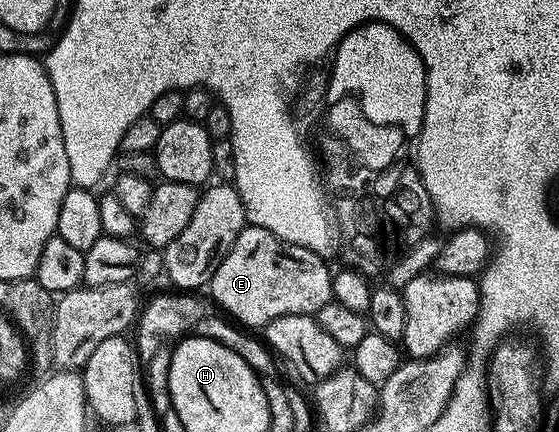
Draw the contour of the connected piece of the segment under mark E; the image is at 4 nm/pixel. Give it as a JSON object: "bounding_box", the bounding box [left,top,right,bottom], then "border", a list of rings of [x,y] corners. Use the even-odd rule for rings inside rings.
{"bounding_box":[208,225,332,329],"border":[[[248,225],[240,233],[240,237],[236,237],[224,261],[220,261],[220,265],[214,269],[208,284],[208,292],[210,291],[211,297],[227,311],[225,314],[231,320],[250,329],[254,329],[252,327],[262,329],[281,315],[317,316],[318,310],[332,299],[332,285],[330,284],[332,271],[331,268],[326,267],[329,267],[327,260],[322,259],[316,253],[300,245],[280,241],[280,237],[268,233],[268,229]]]}

